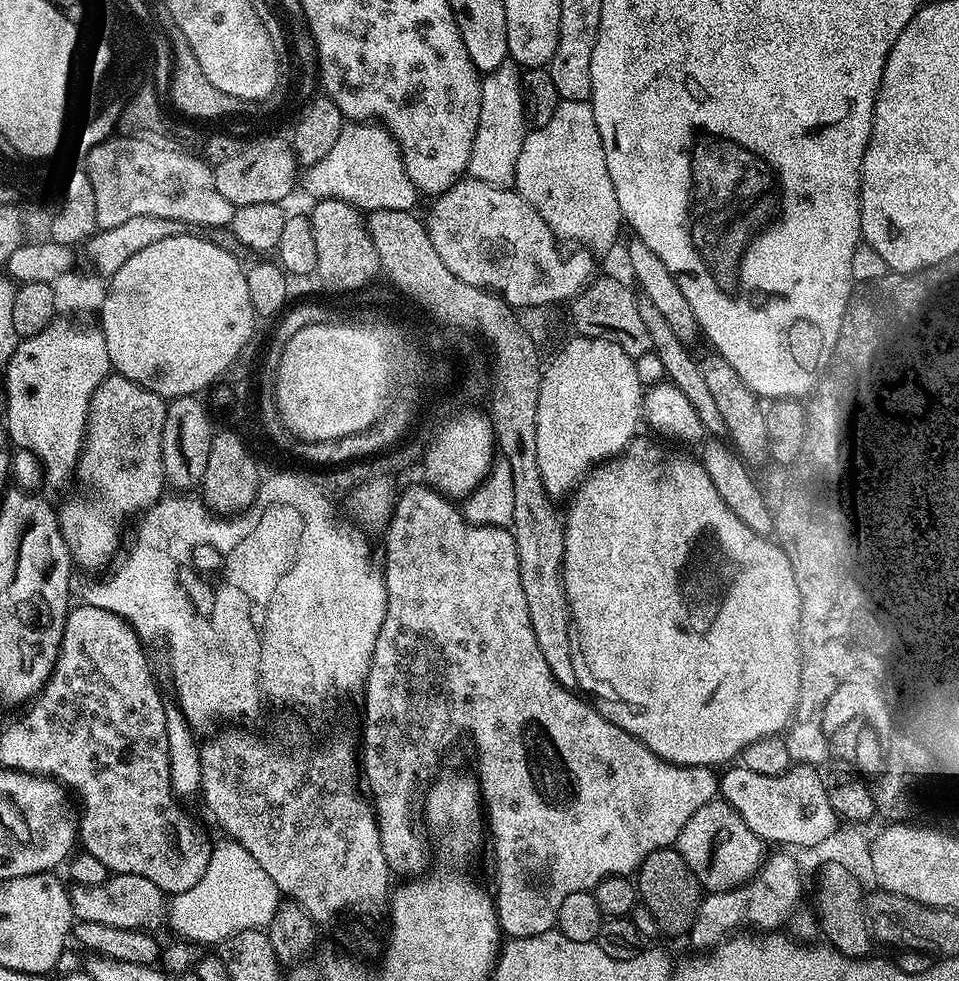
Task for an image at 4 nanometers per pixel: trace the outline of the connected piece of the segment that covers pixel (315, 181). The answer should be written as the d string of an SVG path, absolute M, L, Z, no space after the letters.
M376 122L352 126L338 134L334 150L330 150L322 162L303 169L302 192L303 188L313 201L344 200L365 214L378 210L410 212L417 207L418 193L404 169L400 144L387 128Z

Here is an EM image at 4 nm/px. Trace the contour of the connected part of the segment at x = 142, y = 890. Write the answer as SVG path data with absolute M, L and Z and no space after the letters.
M121 872L109 875L108 880L101 885L77 884L71 889L72 915L79 922L99 922L101 926L114 926L122 930L156 930L156 927L165 923L168 915L169 897L150 878L142 878L142 874L122 874Z

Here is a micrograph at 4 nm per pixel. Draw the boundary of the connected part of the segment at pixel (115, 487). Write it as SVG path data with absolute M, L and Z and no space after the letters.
M109 374L98 386L98 390L94 390L88 407L88 425L84 431L84 447L80 450L78 465L78 480L80 476L81 482L88 484L88 489L81 496L70 497L58 508L60 529L72 551L72 559L79 567L81 564L92 572L99 568L107 569L121 551L120 531L124 528L124 520L131 521L139 517L161 499L165 491L163 488L166 488L162 466L162 426L166 422L167 409L165 397L154 394L138 386L138 382L130 382L130 378L119 374Z

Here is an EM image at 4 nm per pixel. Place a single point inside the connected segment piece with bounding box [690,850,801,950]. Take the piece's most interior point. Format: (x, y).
(765, 903)

